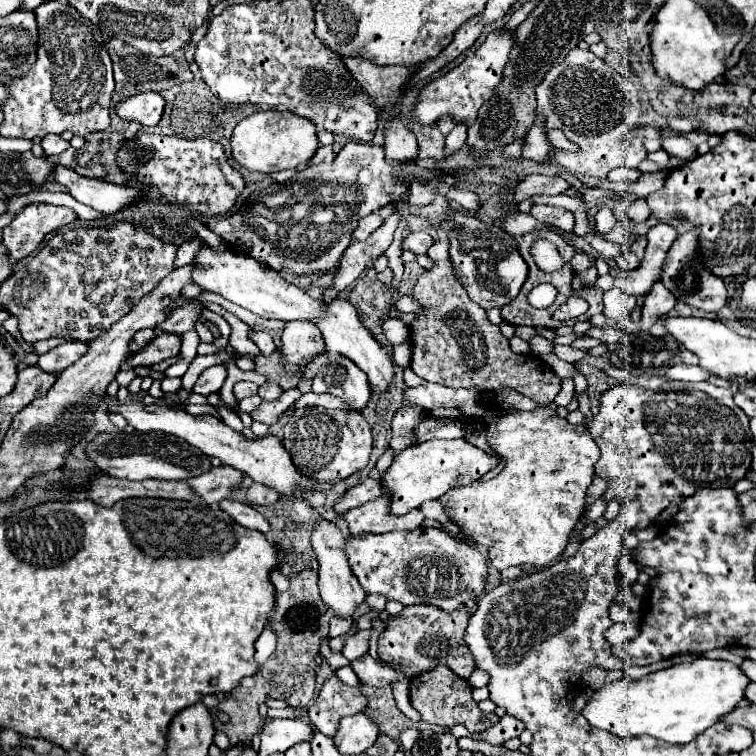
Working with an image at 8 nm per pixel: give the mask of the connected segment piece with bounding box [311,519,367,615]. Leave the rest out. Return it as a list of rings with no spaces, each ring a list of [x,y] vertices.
[[[325,519],[315,521],[313,535],[311,535],[311,547],[313,547],[313,551],[317,555],[317,563],[319,563],[319,581],[317,583],[319,583],[321,599],[335,611],[335,615],[353,615],[357,605],[365,601],[367,593],[355,579],[351,565],[347,563],[347,555],[343,555],[343,543],[345,543],[343,533],[331,521],[325,521]]]

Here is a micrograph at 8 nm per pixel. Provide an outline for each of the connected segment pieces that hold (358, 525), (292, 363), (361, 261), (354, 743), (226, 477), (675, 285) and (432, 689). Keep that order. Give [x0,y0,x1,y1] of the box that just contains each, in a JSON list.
[[343,495,423,535],[281,321,323,373],[323,213,399,303],[335,713,379,755],[187,467,243,503],[659,229,727,311],[411,667,499,733]]

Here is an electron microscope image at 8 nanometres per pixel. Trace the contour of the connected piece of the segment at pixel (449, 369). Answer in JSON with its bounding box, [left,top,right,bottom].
[411,239,561,405]

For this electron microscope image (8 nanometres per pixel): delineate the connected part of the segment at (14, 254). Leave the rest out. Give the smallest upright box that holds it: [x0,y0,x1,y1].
[1,203,77,261]

